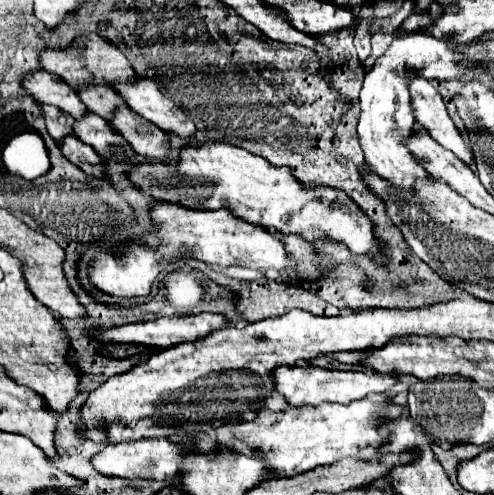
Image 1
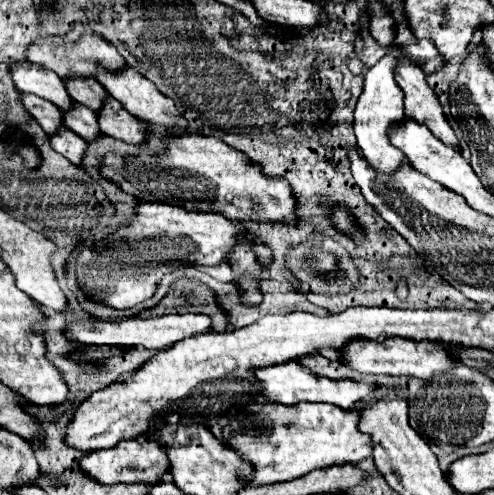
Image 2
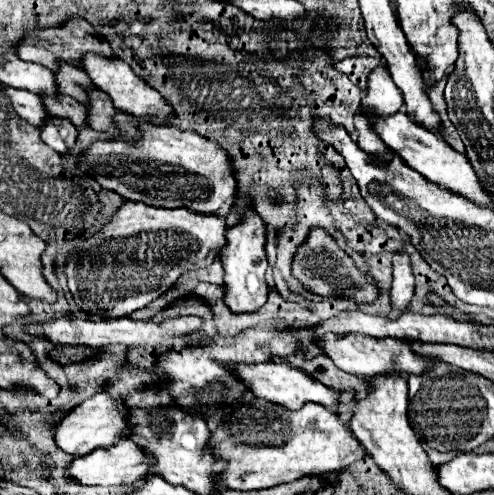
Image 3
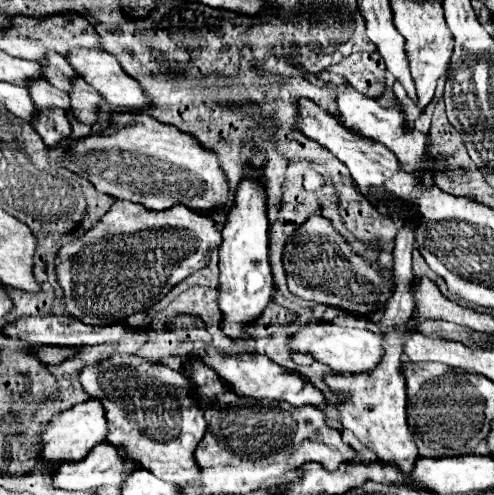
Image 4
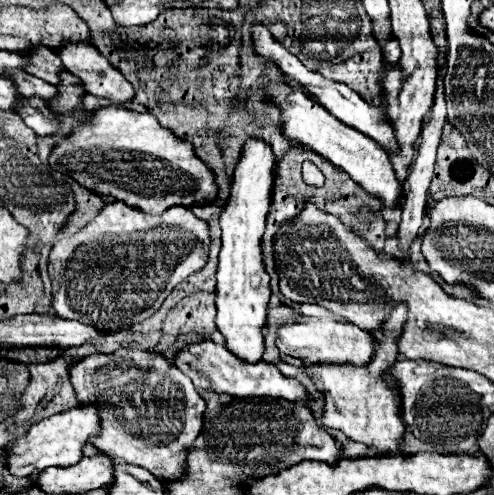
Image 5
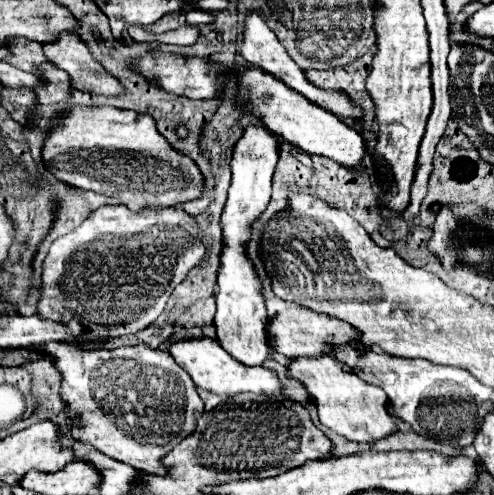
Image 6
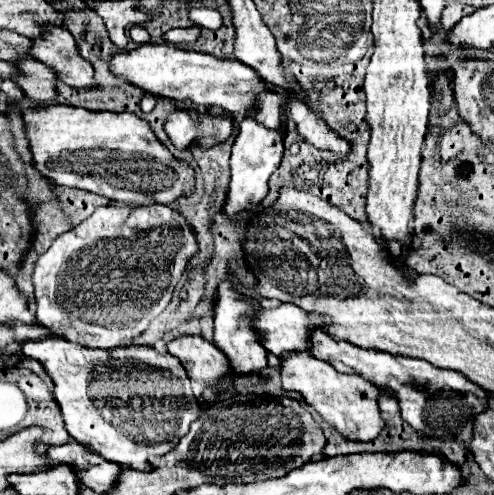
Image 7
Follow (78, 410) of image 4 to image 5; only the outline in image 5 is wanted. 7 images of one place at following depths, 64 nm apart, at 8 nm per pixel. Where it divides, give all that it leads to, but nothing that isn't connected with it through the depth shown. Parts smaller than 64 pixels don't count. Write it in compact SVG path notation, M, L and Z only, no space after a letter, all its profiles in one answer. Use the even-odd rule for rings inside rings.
M80 404L34 424L28 434L20 436L8 448L8 466L16 476L26 476L34 468L44 470L50 466L72 466L84 456L82 450L86 444L90 444L90 438L98 436L100 432L100 412L96 404Z

